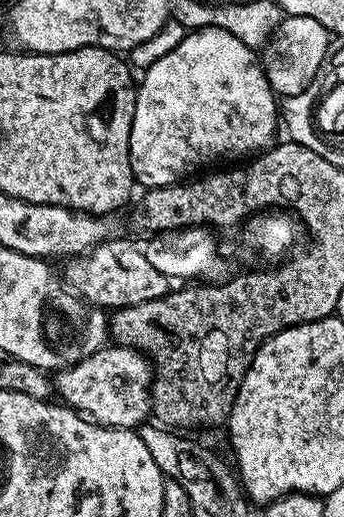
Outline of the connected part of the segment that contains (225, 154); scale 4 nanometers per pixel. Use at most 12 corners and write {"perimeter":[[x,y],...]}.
{"perimeter":[[188,32],[137,85],[140,186],[265,153],[281,125],[256,50]]}

